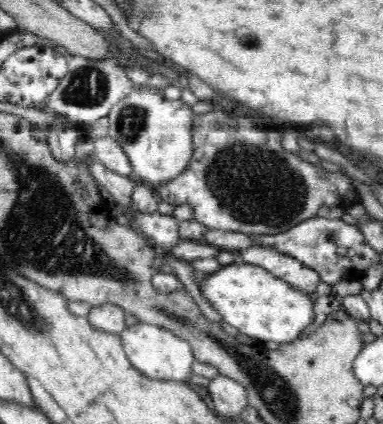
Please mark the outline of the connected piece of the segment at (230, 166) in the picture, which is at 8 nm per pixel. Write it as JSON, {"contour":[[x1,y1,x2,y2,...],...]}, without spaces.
{"contour":[[211,110,207,113,195,114,192,122,192,141,193,141,193,154,188,167,172,181,168,183,160,183,160,187,156,188,156,196,161,202,165,202,174,206,190,205,193,209,193,219,200,227,206,227,206,229,214,229,215,231,230,231,234,233,244,233,245,235,278,235,292,227,296,227,310,219,311,217,318,216,318,210,323,206,334,206,342,208,343,210,352,207,352,205,362,205,360,195,356,188,353,186,352,180,349,177,341,173,329,173,319,165,306,163,298,155,286,151,282,147,282,135,278,131,262,131,258,127,254,127,254,123,246,117,236,117,236,115,230,115,226,111,214,111]]}

